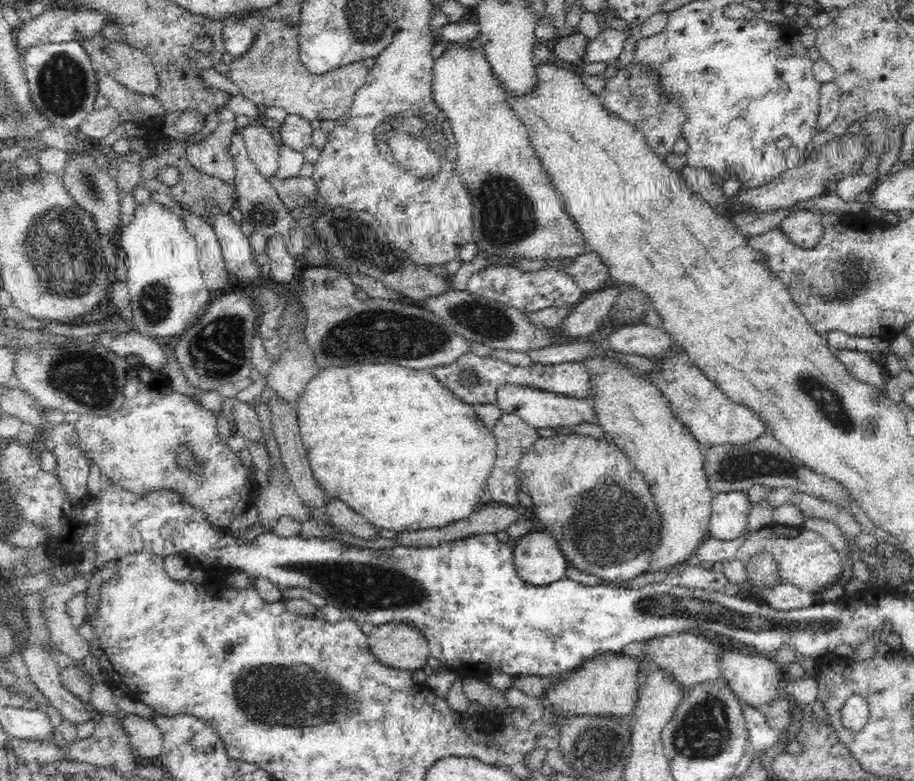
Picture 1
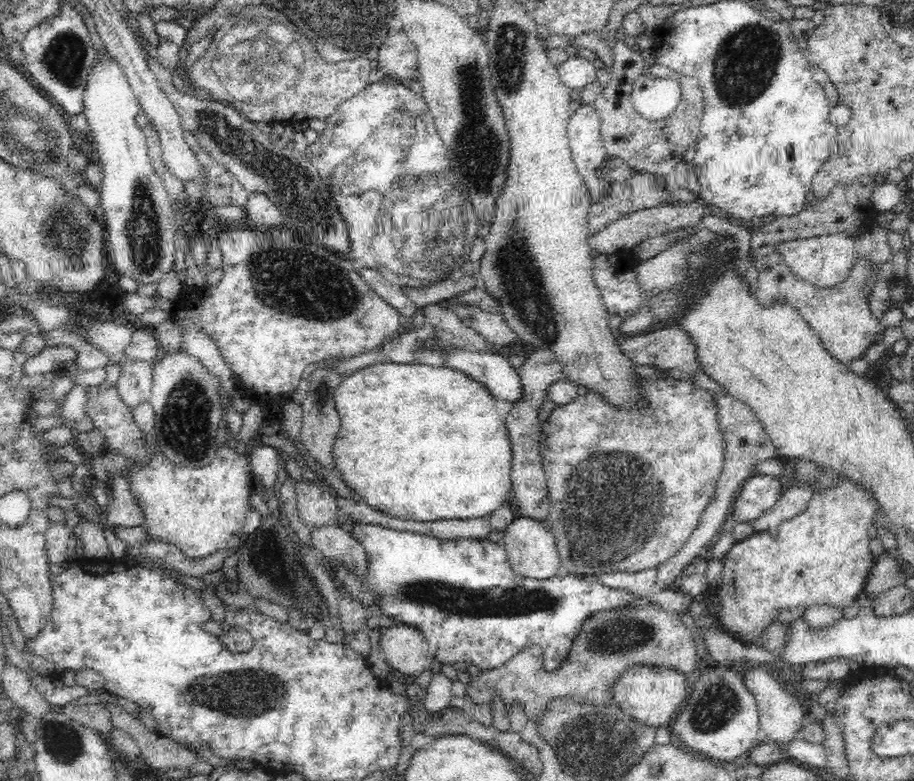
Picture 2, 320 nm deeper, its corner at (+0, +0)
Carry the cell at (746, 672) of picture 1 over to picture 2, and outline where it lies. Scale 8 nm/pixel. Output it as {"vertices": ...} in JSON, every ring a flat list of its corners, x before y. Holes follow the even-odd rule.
{"vertices":[[745,662,735,665,734,668,743,672,744,683,755,697,759,708,759,728,766,732,766,740,777,743,779,747,782,747,795,738,799,738,798,735,803,724,808,721,806,718,807,708,800,705,796,696,790,695,788,691,786,692,780,686,773,676,772,669,766,665,758,666,758,668,748,668]]}

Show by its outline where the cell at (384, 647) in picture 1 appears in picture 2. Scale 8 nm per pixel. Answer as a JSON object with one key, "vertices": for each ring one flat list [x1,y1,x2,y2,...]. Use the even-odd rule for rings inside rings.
{"vertices":[[397,624,384,629,380,651,388,666,412,678,422,674,433,660,425,636,408,625]]}

